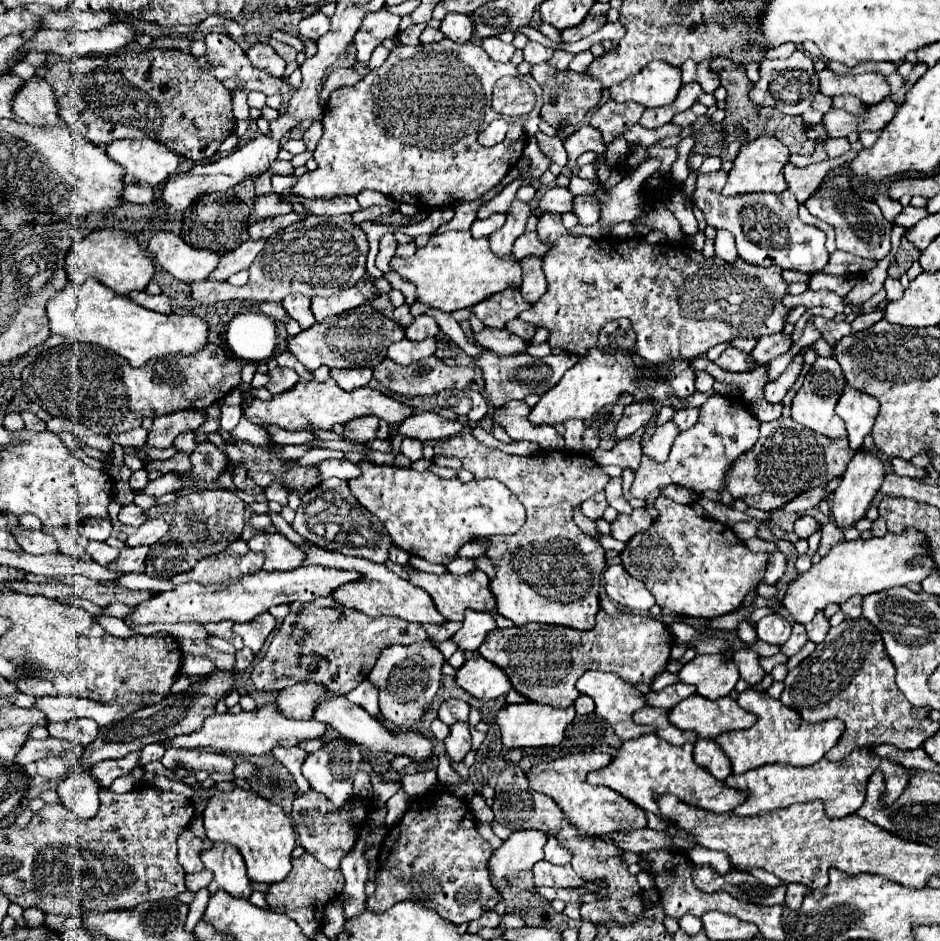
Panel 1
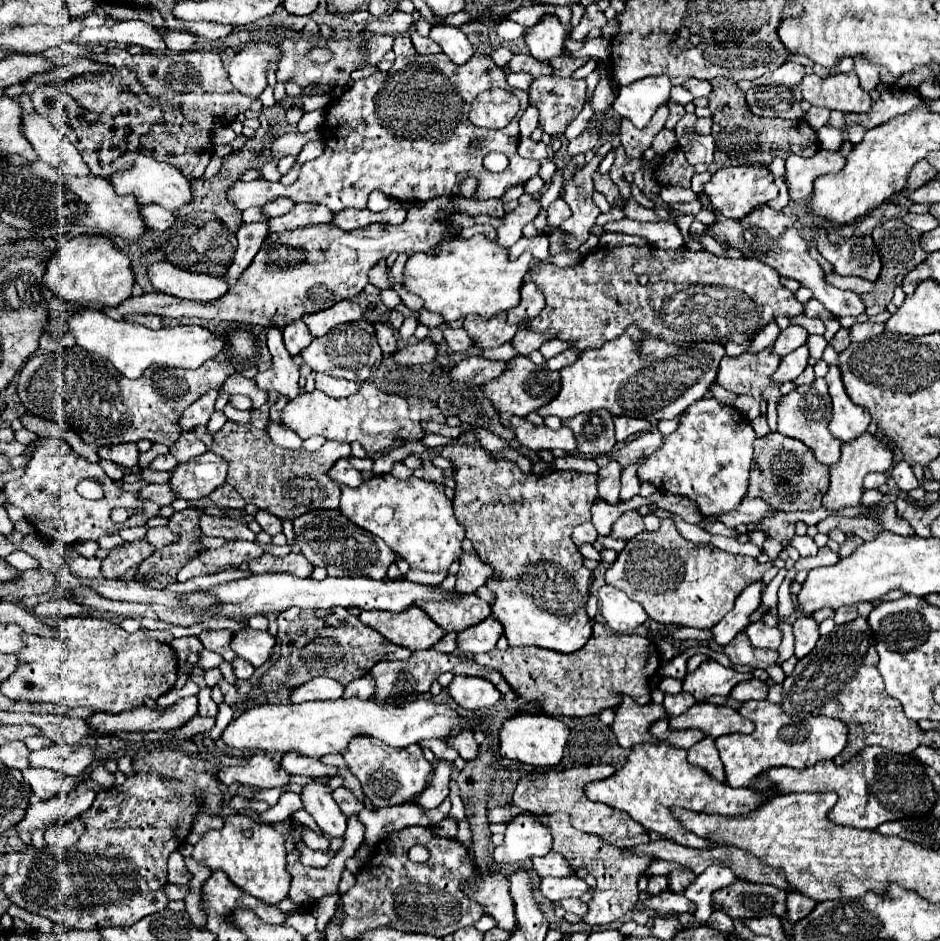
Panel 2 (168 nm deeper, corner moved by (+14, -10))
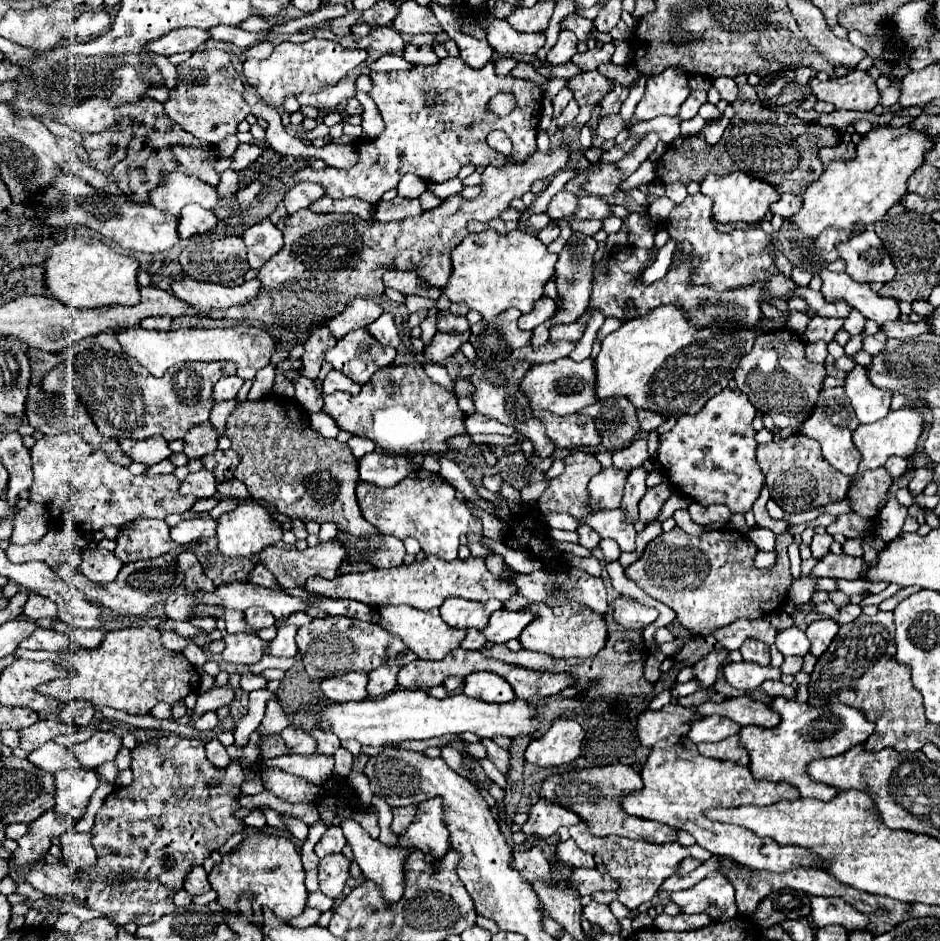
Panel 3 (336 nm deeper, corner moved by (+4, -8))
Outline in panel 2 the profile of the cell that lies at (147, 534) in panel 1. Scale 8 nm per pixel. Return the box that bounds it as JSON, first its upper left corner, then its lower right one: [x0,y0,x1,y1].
[144,528,176,550]

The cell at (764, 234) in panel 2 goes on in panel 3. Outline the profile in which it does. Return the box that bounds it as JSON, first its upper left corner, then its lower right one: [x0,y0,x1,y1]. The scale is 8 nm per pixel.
[820,268,900,326]

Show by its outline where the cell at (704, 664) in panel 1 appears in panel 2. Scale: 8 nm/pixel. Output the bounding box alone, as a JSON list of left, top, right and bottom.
[682,660,752,702]

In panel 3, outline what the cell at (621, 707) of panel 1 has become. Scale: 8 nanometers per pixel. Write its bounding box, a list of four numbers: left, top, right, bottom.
[638,704,700,746]

